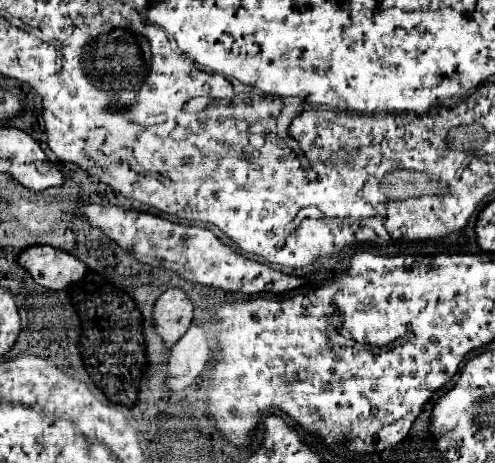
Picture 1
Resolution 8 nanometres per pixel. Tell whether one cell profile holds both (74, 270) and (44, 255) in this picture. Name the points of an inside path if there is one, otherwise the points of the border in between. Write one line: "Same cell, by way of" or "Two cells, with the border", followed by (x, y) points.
Same cell, by way of (57, 266)

